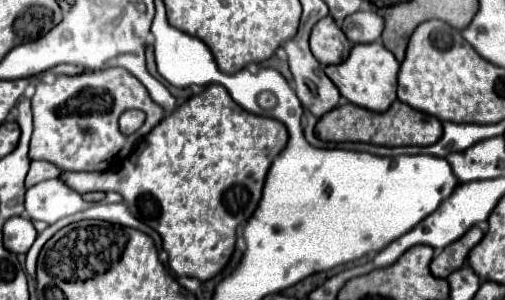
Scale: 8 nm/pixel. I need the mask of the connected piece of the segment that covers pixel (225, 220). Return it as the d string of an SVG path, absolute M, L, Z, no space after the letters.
M209 84L201 94L189 98L183 106L179 106L177 110L173 110L169 116L165 116L141 142L139 146L135 148L135 154L129 154L129 158L123 162L121 170L106 170L102 172L71 172L71 170L63 170L59 180L67 186L73 186L79 194L85 194L85 192L95 192L95 190L101 190L101 192L119 192L123 196L123 200L127 202L127 208L131 210L131 214L135 218L139 218L141 222L145 222L147 226L151 226L153 230L157 230L163 238L163 248L167 250L169 254L169 266L171 270L177 274L177 276L191 276L191 278L197 278L201 282L205 280L211 280L213 276L217 276L225 266L227 262L231 260L233 256L233 250L235 250L235 240L237 240L237 226L243 222L243 220L249 220L261 200L261 192L263 192L263 184L265 184L265 176L269 172L269 166L271 162L275 160L275 156L285 148L287 144L287 128L275 120L275 118L265 118L265 116L255 116L243 108L239 108L233 98L229 96L229 92L219 86L219 84Z

